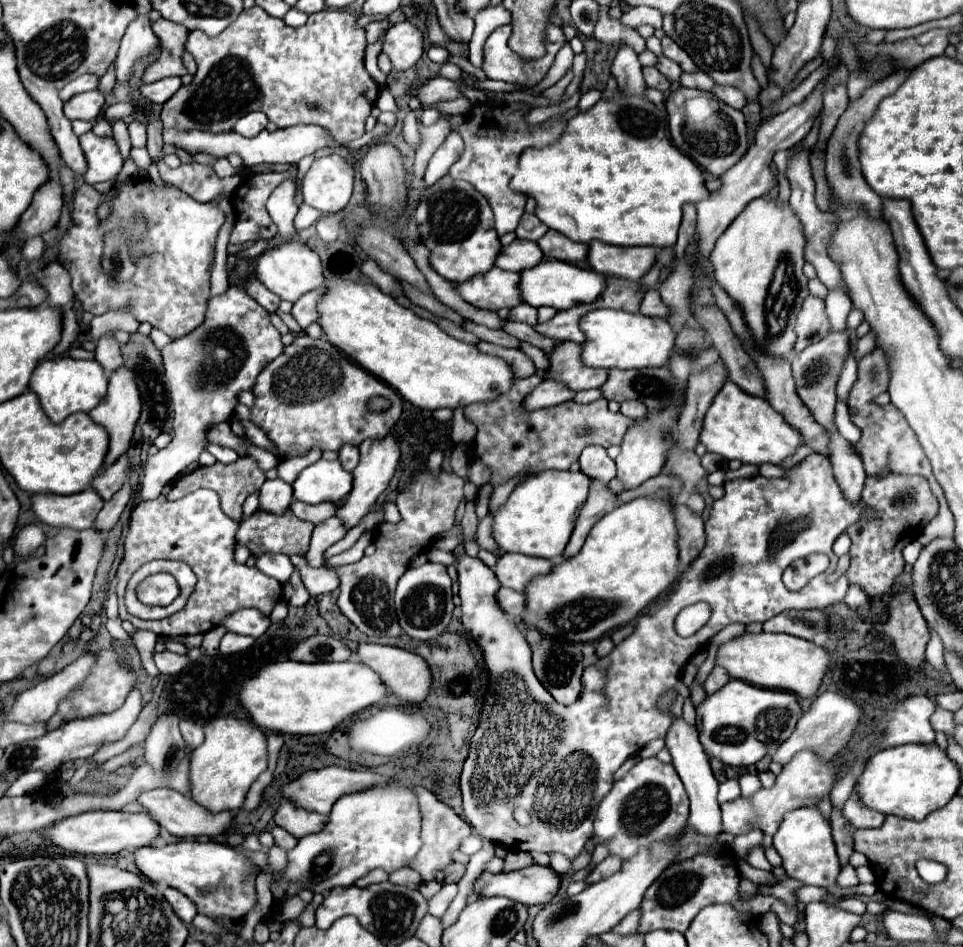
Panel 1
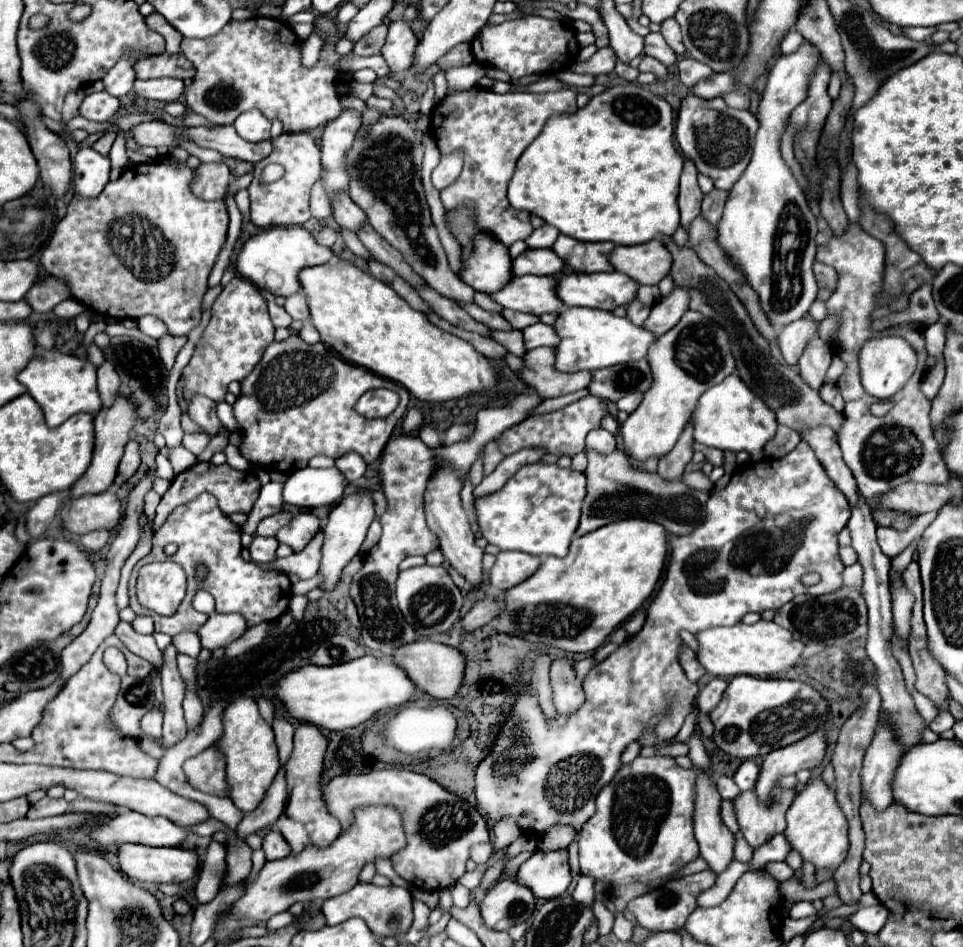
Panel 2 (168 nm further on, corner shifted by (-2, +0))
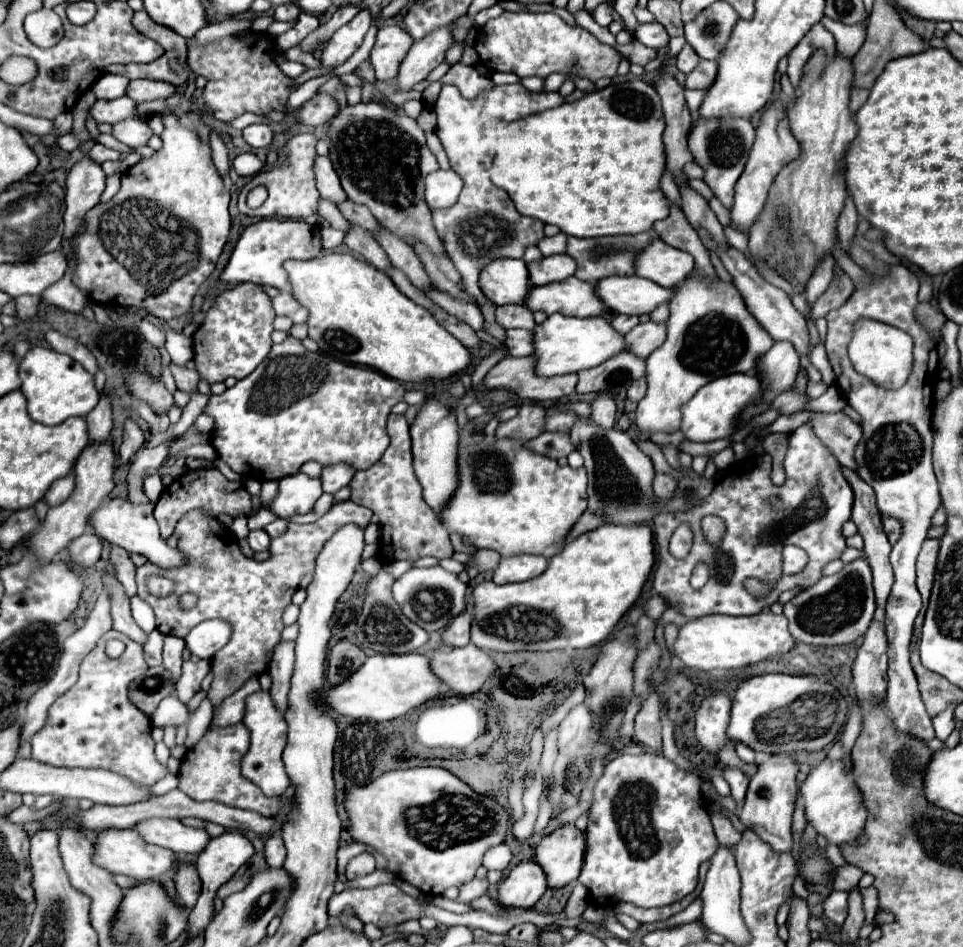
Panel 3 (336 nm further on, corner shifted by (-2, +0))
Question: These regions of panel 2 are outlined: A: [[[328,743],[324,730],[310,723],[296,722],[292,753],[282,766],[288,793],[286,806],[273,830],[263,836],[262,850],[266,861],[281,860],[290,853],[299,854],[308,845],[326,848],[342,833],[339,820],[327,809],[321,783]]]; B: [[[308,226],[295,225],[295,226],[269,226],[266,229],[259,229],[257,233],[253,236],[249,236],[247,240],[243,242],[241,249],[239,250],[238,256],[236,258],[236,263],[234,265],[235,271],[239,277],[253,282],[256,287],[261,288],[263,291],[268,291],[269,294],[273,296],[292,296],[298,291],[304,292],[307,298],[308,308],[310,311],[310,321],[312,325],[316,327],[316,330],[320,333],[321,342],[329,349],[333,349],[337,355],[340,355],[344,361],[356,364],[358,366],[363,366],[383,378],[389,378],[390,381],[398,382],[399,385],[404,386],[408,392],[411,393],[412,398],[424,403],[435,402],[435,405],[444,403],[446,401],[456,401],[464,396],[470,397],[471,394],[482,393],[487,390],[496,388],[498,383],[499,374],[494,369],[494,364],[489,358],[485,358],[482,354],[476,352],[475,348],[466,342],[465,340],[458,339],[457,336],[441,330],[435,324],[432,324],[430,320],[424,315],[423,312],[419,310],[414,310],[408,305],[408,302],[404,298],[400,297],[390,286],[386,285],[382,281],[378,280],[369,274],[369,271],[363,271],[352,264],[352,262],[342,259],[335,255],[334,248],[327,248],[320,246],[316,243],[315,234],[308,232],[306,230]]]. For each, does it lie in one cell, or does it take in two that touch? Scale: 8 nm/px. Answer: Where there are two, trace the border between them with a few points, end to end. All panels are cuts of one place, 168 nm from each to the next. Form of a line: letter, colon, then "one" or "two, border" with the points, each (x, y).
A: two, border (274, 827), (285, 839), (291, 852)
B: two, border (334, 256), (324, 263), (304, 267), (297, 274), (301, 290)

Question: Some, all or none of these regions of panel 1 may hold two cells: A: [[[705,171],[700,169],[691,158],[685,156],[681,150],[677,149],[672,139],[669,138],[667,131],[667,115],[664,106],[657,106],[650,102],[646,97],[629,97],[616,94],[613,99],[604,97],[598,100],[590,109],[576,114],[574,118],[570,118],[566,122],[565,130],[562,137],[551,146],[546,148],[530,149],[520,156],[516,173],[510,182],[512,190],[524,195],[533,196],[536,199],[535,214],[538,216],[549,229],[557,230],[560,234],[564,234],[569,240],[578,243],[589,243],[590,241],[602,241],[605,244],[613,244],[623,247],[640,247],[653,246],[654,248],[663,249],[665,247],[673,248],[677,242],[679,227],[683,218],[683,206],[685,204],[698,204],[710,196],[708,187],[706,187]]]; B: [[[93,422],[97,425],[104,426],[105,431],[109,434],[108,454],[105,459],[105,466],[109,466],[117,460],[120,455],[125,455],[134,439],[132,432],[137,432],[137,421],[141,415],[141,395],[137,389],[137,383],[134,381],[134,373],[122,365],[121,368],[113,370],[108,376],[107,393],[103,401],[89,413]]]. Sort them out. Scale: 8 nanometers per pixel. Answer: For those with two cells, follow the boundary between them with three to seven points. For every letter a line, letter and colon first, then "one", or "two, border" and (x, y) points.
A: one
B: one

